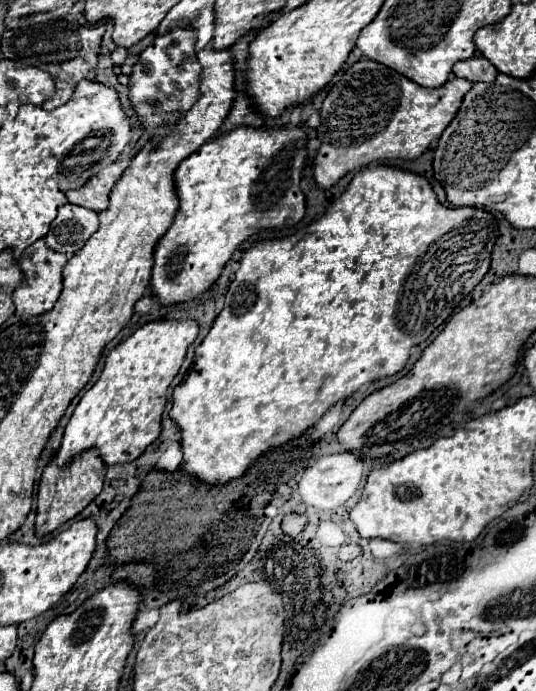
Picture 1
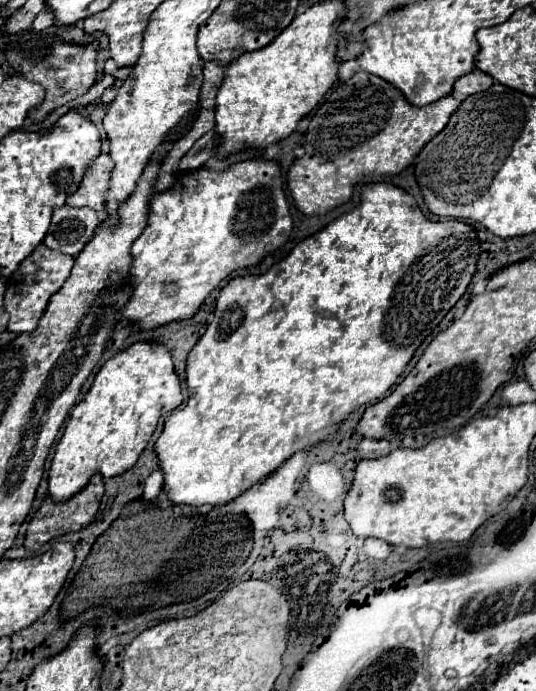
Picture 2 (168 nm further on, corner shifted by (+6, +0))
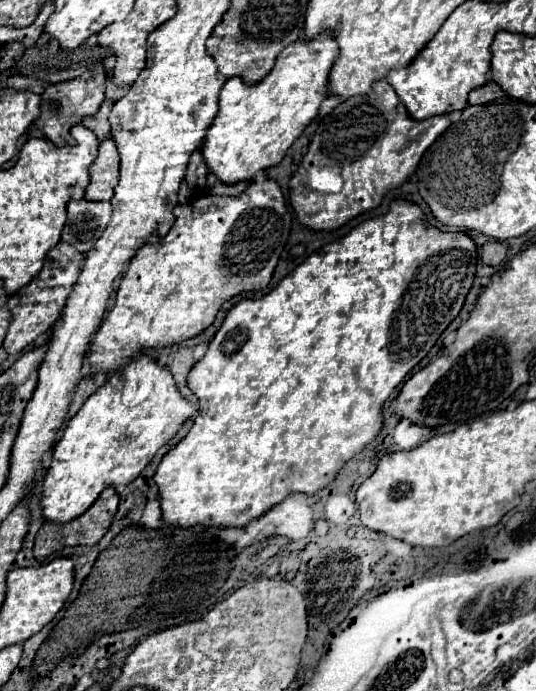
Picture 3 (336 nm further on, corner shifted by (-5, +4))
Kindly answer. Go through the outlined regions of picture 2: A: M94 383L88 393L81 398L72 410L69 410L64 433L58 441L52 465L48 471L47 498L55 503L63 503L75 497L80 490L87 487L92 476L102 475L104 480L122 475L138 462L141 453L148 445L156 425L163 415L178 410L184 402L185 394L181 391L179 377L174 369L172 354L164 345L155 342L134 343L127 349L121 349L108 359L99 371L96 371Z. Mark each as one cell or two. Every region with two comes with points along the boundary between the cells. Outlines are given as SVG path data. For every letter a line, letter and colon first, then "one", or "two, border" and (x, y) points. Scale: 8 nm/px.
A: one

